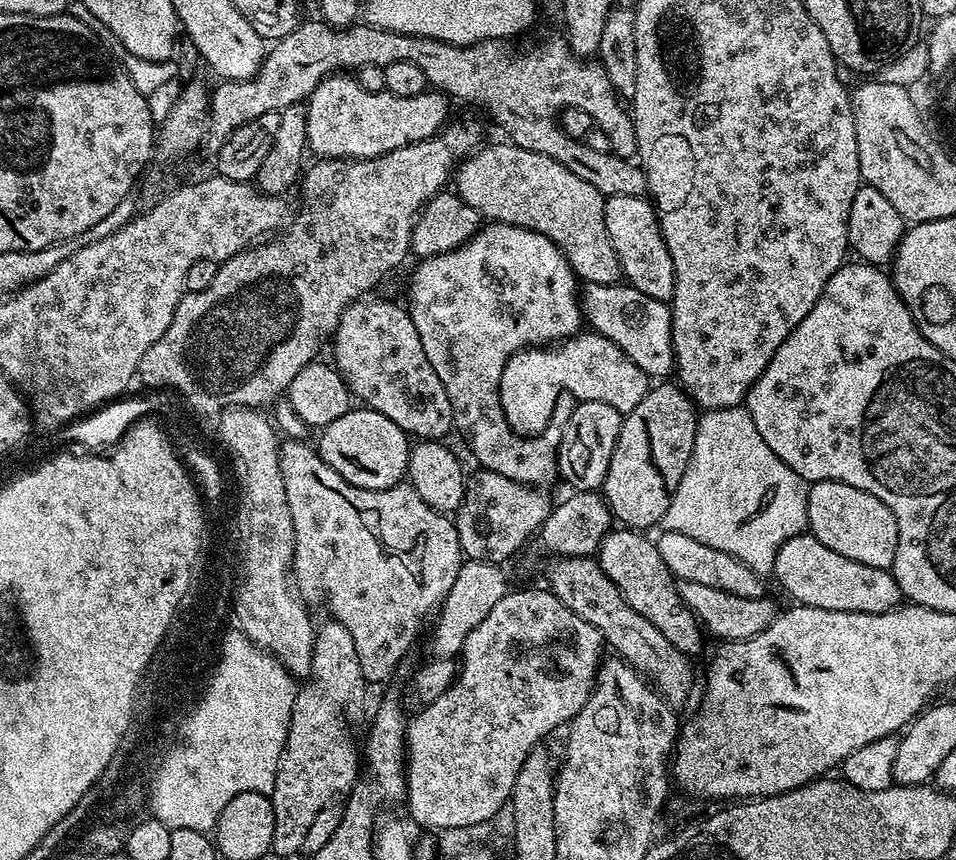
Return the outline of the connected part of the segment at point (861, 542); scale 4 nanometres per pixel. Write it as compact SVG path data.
M817 480L811 485L808 492L808 524L811 535L822 542L834 554L842 554L842 558L850 558L854 562L862 562L866 566L877 570L887 569L891 565L896 553L896 519L892 511L878 498L858 490L854 486L846 486L837 480Z

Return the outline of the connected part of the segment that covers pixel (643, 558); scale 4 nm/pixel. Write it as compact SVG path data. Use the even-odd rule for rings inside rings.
M609 529L596 551L596 561L632 609L650 620L678 650L689 653L700 638L700 622L682 600L677 583L662 562L659 547L642 536L633 529Z

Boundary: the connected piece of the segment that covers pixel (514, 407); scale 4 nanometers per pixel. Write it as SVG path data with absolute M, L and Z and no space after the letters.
M596 331L579 333L575 337L555 343L553 346L533 346L522 348L508 357L504 369L500 372L500 398L501 408L505 414L505 422L521 437L535 437L548 426L550 419L550 401L548 395L552 388L564 389L570 392L577 401L593 400L606 402L614 409L626 414L641 398L645 387L646 376L640 368L619 348L614 342Z

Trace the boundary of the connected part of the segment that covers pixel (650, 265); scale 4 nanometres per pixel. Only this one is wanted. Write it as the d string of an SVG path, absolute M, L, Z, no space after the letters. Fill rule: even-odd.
M609 196L605 199L605 226L623 272L623 279L650 298L672 299L674 266L660 233L651 199L644 196Z

